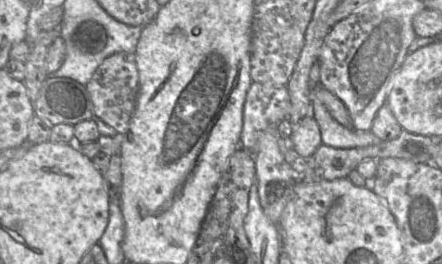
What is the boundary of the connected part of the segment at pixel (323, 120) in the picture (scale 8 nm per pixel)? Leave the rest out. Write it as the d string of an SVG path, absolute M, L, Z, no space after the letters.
M313 94L311 95L311 100L312 117L319 126L323 145L336 148L355 148L383 142L371 130L362 131L344 127L331 116L323 103Z

